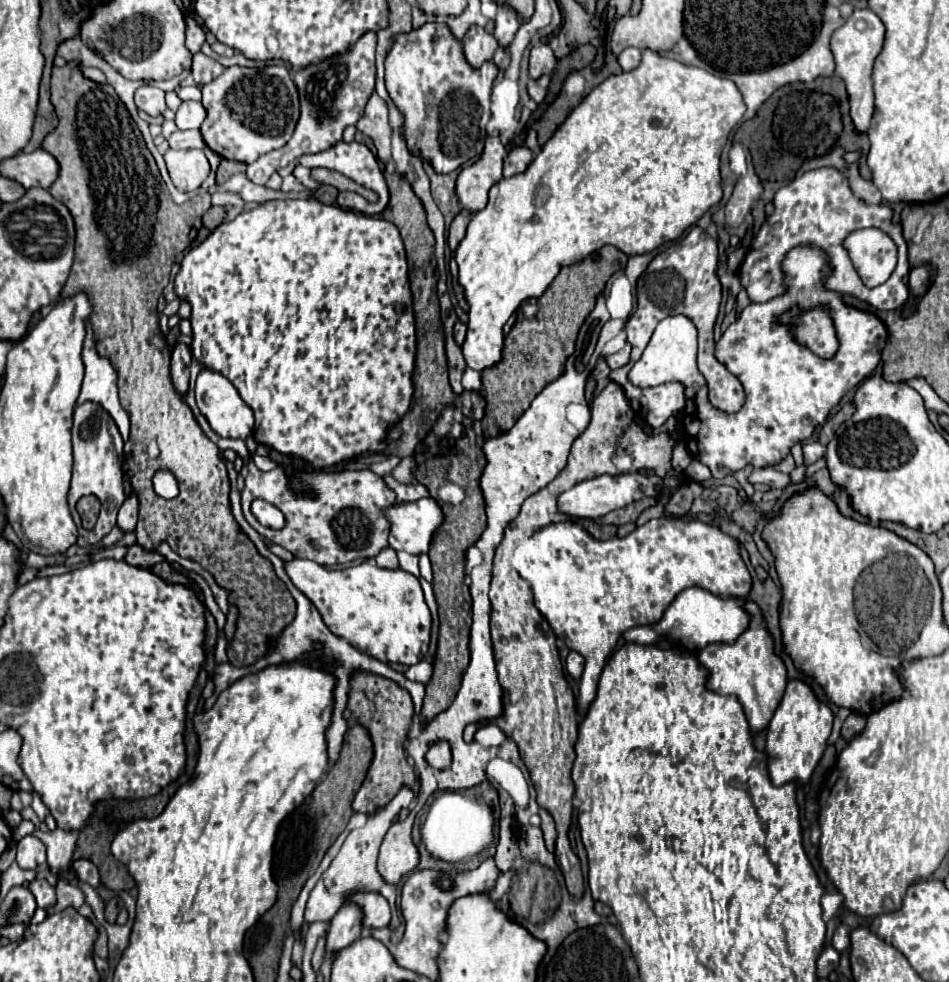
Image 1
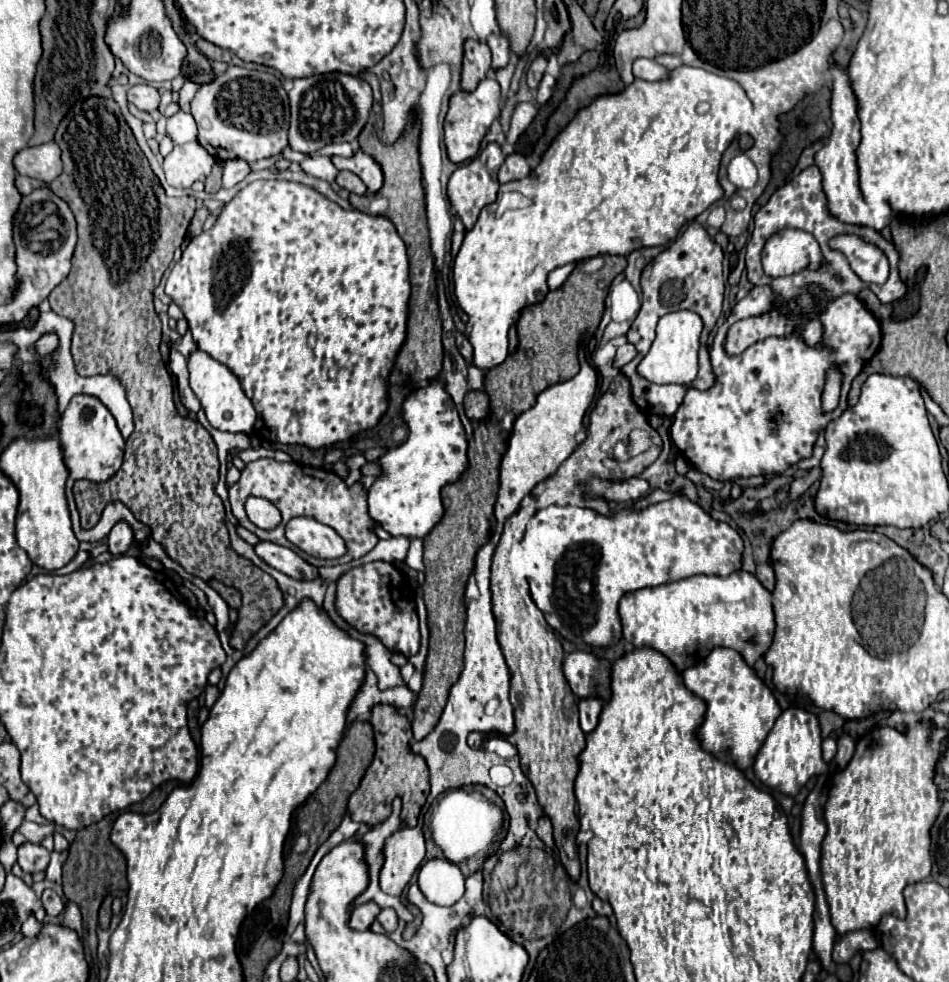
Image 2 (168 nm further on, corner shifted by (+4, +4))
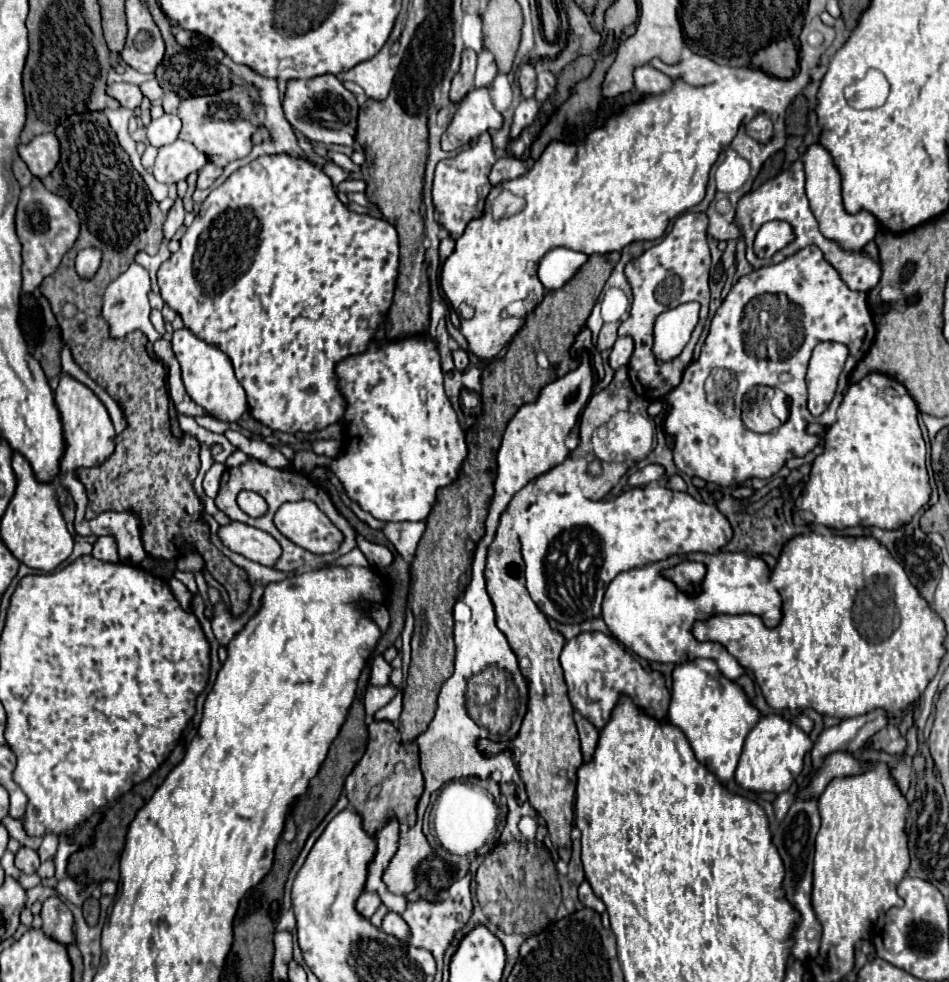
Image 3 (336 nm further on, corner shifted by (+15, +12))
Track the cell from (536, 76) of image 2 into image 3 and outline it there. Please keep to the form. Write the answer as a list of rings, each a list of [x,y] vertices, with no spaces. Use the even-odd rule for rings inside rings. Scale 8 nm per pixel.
[[[524,64],[520,70],[520,88],[524,98],[534,98],[536,92],[536,70],[532,64]]]

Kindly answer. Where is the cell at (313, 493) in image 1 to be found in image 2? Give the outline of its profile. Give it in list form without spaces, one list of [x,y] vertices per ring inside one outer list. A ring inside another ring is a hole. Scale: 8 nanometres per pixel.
[[[261,458],[255,462],[249,462],[243,470],[241,470],[241,478],[239,482],[235,482],[229,488],[229,502],[231,502],[231,510],[235,514],[235,518],[239,520],[239,524],[247,530],[251,530],[253,534],[257,534],[261,540],[269,540],[275,542],[279,546],[287,546],[291,550],[295,550],[303,560],[311,562],[313,566],[321,568],[321,566],[331,566],[337,562],[349,562],[355,558],[365,556],[377,542],[379,538],[375,536],[373,528],[377,526],[373,522],[373,518],[367,512],[367,490],[363,488],[363,482],[355,482],[353,486],[347,486],[343,478],[339,478],[334,472],[328,472],[323,468],[315,468],[303,464],[295,464],[295,462],[277,462],[277,460],[269,460],[269,458]],[[247,496],[261,496],[269,502],[273,502],[281,514],[283,514],[283,522],[273,528],[273,530],[261,530],[255,524],[251,524],[251,520],[245,514],[245,500]],[[297,516],[311,516],[321,524],[331,526],[335,532],[341,534],[341,538],[345,540],[347,552],[345,556],[341,556],[339,560],[319,560],[319,558],[309,558],[303,550],[299,550],[295,544],[291,544],[285,538],[285,524],[291,518]]]

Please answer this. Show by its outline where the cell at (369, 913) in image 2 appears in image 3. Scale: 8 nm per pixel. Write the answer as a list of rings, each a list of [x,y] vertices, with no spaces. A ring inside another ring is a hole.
[[[362,892],[362,896],[360,896],[358,902],[356,902],[356,910],[358,910],[364,918],[370,918],[370,916],[378,910],[380,904],[382,904],[382,902],[380,902],[380,896],[378,896],[376,892]]]

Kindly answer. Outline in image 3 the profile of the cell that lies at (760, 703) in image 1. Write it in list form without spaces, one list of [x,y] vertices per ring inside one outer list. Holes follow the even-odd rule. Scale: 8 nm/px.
[[[694,660],[678,664],[672,672],[672,702],[668,722],[684,732],[700,764],[726,784],[736,770],[744,738],[760,720],[760,712],[748,702],[744,690],[724,678],[712,660]]]

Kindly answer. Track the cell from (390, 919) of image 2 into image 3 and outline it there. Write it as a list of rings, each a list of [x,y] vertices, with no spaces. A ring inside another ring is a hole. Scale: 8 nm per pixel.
[[[388,912],[388,914],[386,914],[386,918],[384,918],[384,922],[382,922],[382,930],[384,930],[386,934],[390,934],[390,936],[400,938],[400,940],[408,940],[408,936],[410,936],[408,924],[406,924],[404,918],[402,918],[400,914],[396,914],[396,912]]]

